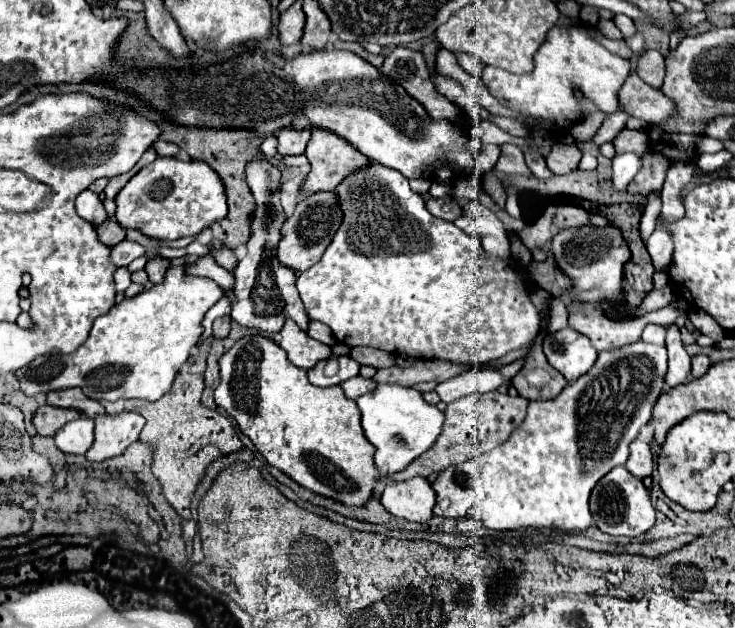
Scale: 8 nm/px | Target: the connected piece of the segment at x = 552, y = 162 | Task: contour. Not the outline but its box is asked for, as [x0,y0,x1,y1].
[546,141,580,175]

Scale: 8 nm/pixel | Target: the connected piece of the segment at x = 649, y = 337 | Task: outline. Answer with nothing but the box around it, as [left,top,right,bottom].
[642,325,664,343]

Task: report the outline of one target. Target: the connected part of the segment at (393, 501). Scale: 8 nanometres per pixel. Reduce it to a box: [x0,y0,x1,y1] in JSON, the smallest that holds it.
[382,477,436,523]

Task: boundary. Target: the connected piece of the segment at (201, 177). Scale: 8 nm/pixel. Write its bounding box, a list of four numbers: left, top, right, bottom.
[116,157,228,239]

